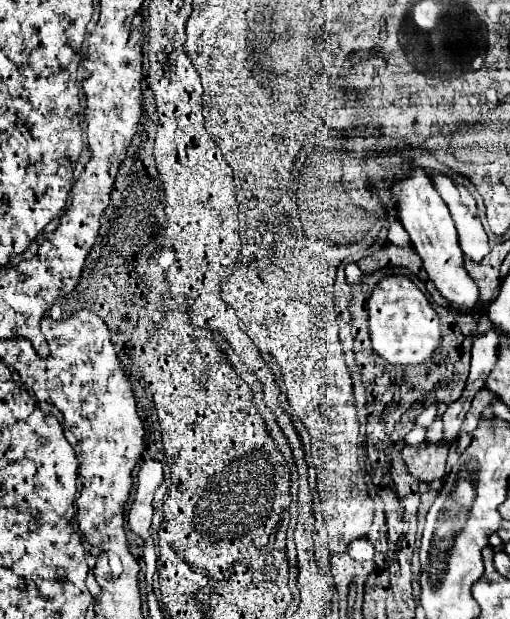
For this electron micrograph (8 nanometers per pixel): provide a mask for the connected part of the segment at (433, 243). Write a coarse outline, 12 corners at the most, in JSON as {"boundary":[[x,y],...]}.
{"boundary":[[423,169],[393,185],[401,223],[469,339],[487,325],[449,207]]}

